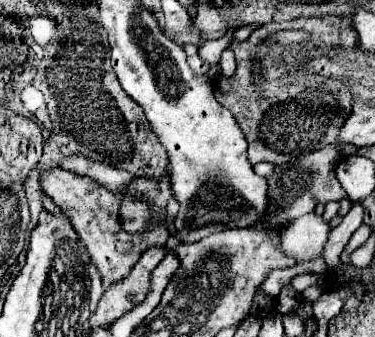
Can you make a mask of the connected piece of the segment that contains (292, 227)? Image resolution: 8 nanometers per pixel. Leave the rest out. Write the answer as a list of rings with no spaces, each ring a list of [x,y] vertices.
[[[312,211],[298,219],[292,219],[282,229],[278,229],[278,249],[294,257],[296,263],[312,261],[322,257],[330,235],[330,223],[322,219],[320,213]]]

